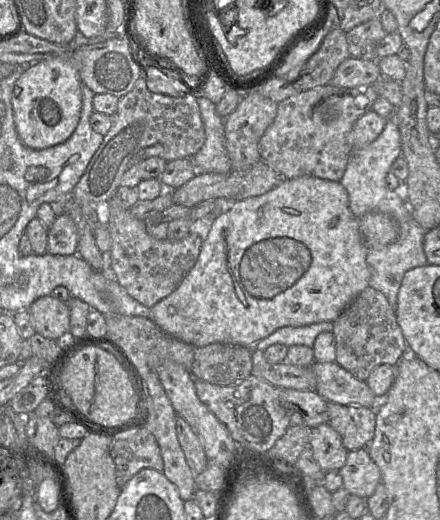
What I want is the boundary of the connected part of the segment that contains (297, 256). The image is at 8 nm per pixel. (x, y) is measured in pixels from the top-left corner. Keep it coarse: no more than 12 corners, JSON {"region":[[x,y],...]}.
{"region":[[340,181],[215,218],[150,308],[194,347],[334,322],[369,286]]}

